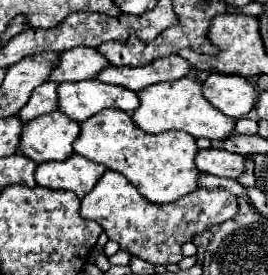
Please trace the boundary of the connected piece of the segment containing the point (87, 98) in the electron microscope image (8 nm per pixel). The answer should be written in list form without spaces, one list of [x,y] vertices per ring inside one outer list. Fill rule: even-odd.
[[[83,80],[59,86],[59,110],[69,118],[83,122],[105,108],[135,112],[139,96],[121,86],[111,86],[101,80]]]

